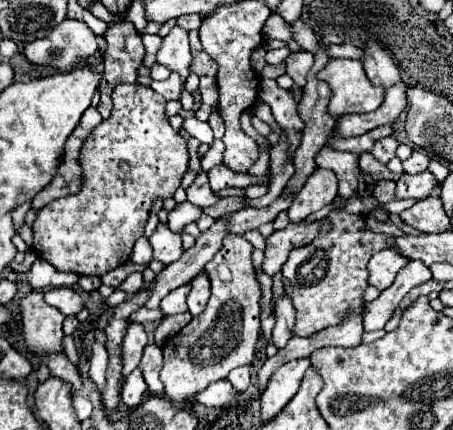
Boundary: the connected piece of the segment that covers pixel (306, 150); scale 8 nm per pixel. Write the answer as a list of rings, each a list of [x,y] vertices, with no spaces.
[[[326,52],[316,54],[314,66],[312,66],[312,70],[310,70],[310,74],[308,74],[308,84],[304,86],[304,94],[306,95],[302,96],[298,106],[298,111],[306,114],[300,114],[302,120],[304,120],[304,130],[300,132],[300,144],[298,144],[298,148],[294,150],[294,156],[292,156],[292,164],[294,164],[294,168],[296,168],[296,172],[294,172],[294,176],[288,180],[286,188],[282,190],[282,196],[294,196],[294,194],[300,190],[300,186],[304,186],[306,176],[312,174],[312,168],[316,168],[314,156],[316,156],[318,150],[326,144],[326,138],[328,138],[330,130],[332,130],[334,124],[336,124],[336,122],[332,120],[332,116],[328,114],[328,98],[330,98],[328,94],[330,94],[330,88],[328,88],[328,84],[316,80],[318,70],[322,70],[328,60],[330,60],[330,58],[326,56]]]

